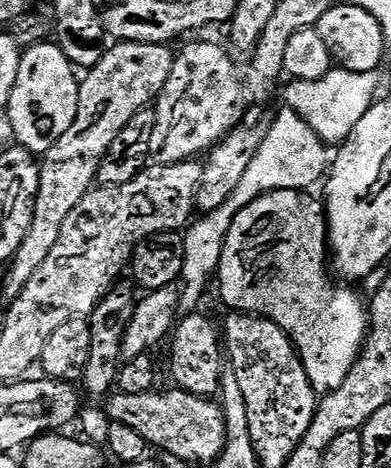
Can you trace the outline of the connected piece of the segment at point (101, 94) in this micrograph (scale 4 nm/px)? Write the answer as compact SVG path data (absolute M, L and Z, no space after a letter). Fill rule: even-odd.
M113 43L110 48L93 69L83 73L78 114L70 130L66 130L66 134L62 134L62 138L58 138L58 142L54 142L52 149L43 153L39 161L34 216L22 246L18 246L17 255L50 254L54 242L58 242L58 234L62 234L66 214L70 214L70 210L74 210L74 206L78 206L78 202L82 202L84 195L97 183L100 163L114 138L118 138L124 127L163 93L170 78L174 52L169 45Z

